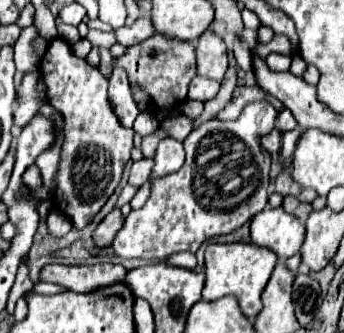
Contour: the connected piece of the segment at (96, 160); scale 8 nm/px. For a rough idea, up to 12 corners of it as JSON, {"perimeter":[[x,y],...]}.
{"perimeter":[[50,42],[40,64],[66,130],[54,202],[76,228],[102,210],[134,130],[108,80]]}

